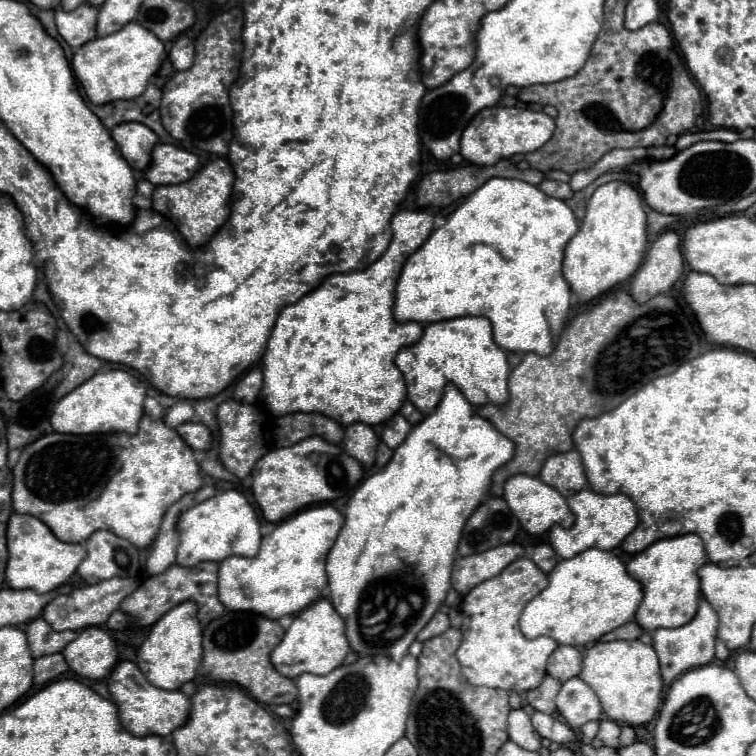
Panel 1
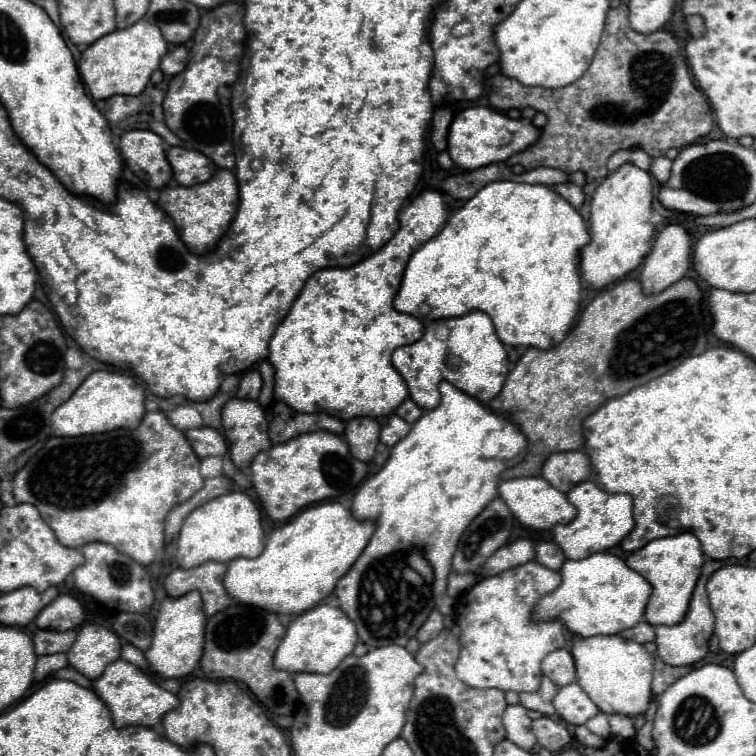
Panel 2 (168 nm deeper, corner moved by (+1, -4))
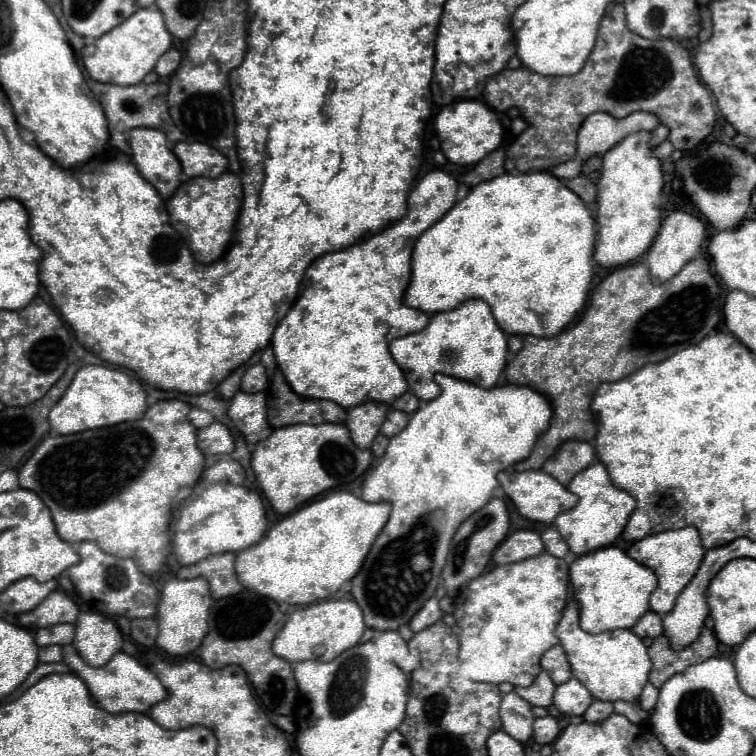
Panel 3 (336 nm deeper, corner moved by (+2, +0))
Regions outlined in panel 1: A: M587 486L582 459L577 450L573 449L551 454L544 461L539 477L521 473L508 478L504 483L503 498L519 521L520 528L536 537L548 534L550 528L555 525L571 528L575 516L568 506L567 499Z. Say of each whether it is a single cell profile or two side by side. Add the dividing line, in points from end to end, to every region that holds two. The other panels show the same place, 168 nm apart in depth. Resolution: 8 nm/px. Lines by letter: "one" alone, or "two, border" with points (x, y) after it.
A: two, border (538, 477), (553, 487), (567, 498)

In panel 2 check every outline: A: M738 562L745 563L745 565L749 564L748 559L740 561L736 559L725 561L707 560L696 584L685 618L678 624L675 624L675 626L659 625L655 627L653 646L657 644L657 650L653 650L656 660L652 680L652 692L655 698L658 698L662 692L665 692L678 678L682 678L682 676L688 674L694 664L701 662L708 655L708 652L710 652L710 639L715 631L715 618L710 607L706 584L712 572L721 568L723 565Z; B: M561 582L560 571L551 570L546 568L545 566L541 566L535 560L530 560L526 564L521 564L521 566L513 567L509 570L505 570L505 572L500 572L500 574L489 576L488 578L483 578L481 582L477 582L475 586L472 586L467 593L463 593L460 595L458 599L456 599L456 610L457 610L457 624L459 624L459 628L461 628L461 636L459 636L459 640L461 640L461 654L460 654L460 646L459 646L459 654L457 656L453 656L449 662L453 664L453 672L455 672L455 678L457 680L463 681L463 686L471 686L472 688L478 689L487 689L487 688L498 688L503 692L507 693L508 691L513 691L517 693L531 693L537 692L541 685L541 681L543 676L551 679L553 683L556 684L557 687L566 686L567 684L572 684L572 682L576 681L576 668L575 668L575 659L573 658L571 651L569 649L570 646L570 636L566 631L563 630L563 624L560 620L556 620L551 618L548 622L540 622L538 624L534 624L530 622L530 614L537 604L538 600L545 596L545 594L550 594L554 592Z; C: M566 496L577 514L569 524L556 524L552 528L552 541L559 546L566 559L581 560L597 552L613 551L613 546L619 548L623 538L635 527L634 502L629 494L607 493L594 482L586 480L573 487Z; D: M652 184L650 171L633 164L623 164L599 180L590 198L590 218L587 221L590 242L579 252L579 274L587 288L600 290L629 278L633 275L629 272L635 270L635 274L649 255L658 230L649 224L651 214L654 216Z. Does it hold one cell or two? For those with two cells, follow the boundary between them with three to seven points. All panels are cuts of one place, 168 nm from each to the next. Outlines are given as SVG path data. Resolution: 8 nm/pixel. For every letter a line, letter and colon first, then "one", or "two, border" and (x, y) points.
A: two, border (656, 659), (658, 658), (668, 665), (689, 665), (691, 667)
B: two, border (568, 648), (560, 647), (554, 649), (542, 660), (541, 672), (544, 675)
C: one
D: one

